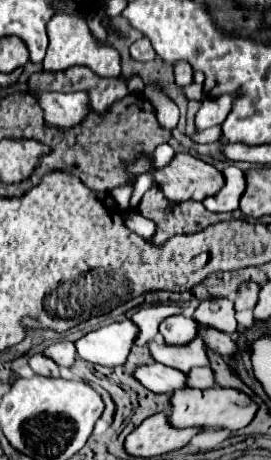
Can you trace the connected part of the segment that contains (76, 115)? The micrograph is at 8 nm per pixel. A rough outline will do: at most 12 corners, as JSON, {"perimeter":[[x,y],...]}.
{"perimeter":[[29,91],[45,125],[71,129],[91,111],[89,93]]}

